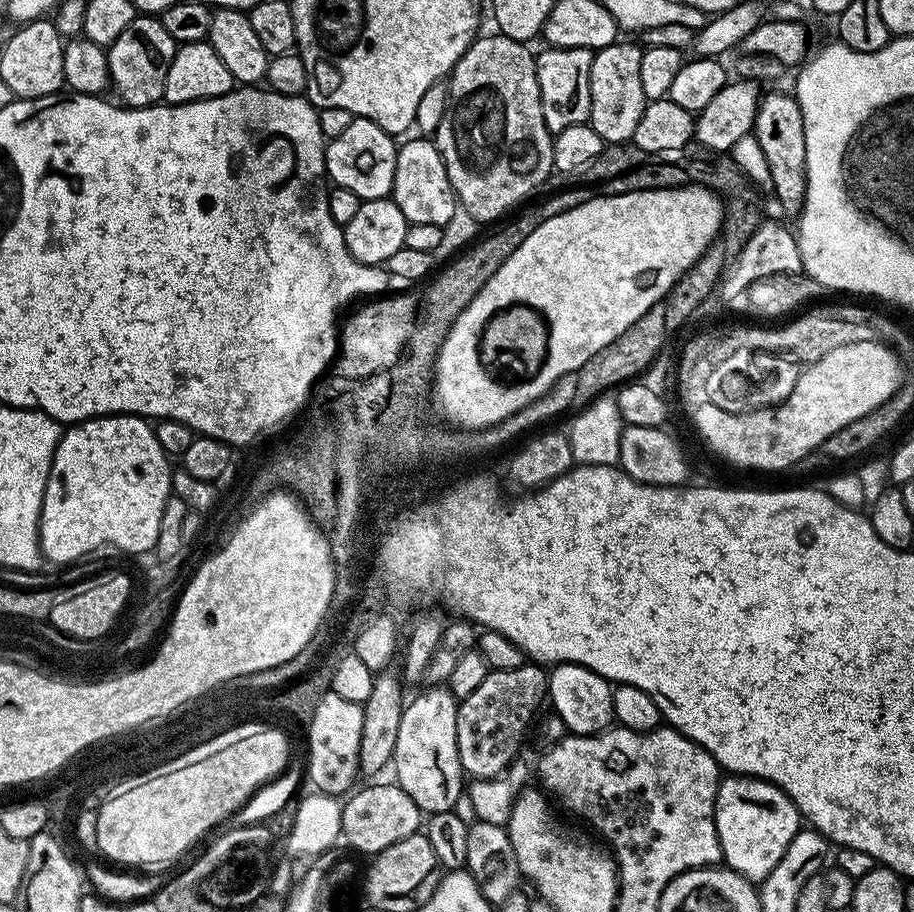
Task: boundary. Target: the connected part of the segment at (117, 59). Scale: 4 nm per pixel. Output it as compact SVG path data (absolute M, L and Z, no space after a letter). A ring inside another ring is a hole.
M138 14L108 49L108 78L115 99L126 108L150 108L164 100L166 70L177 50L177 42L166 34L166 26L152 14Z

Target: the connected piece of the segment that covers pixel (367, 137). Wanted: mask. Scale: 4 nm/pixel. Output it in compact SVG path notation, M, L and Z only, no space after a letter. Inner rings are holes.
M357 116L349 119L349 124L327 141L324 150L324 170L327 179L337 188L354 190L361 202L382 200L391 197L394 186L394 166L396 165L397 141L382 126Z

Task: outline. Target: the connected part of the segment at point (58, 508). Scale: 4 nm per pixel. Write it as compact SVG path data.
M95 416L93 420L81 420L80 423L71 425L61 435L58 446L54 450L52 469L48 475L46 490L42 498L42 510L40 511L41 557L47 563L49 560L52 564L72 564L75 560L82 559L87 552L92 552L95 548L102 547L103 544L117 544L122 551L128 552L128 554L155 549L164 507L168 497L172 495L172 473L174 468L173 465L170 466L168 463L170 463L169 455L159 445L153 425L143 416Z

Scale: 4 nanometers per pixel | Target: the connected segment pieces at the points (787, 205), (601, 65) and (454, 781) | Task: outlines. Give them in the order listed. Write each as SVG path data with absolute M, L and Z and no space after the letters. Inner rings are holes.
M765 91L760 98L752 132L765 162L768 163L768 176L772 179L777 202L786 211L799 213L804 207L806 194L806 130L802 110L795 95Z
M617 42L599 49L593 55L590 66L590 123L594 131L600 135L605 145L620 144L631 141L634 130L638 130L638 118L644 113L645 98L642 94L642 54L644 48L639 43L623 44Z
M428 686L423 689L411 701L404 705L402 722L398 722L398 742L394 742L394 754L392 755L391 767L396 768L395 783L420 808L421 813L431 814L434 812L450 812L455 809L465 791L464 780L466 773L460 765L458 754L458 734L456 733L456 710L458 701L456 695L447 686Z

